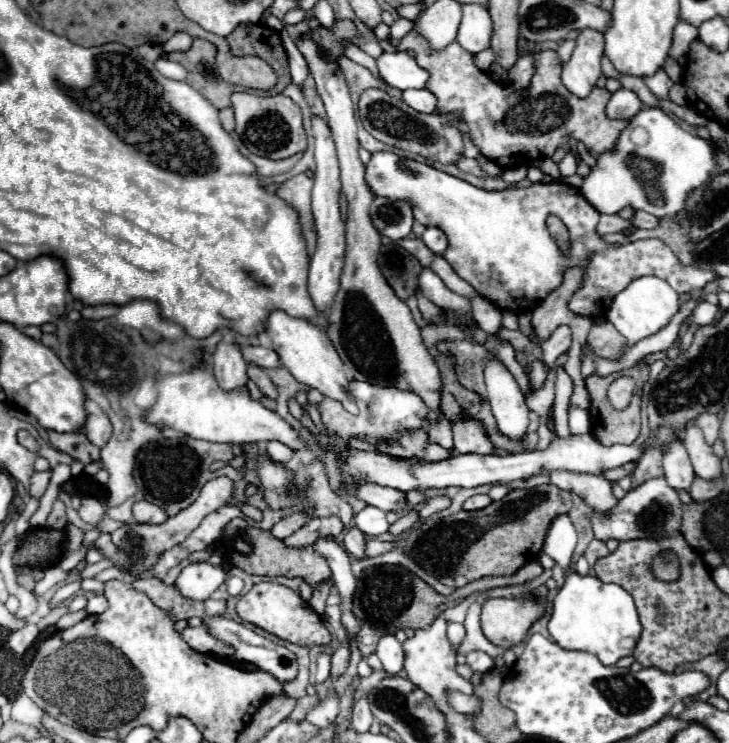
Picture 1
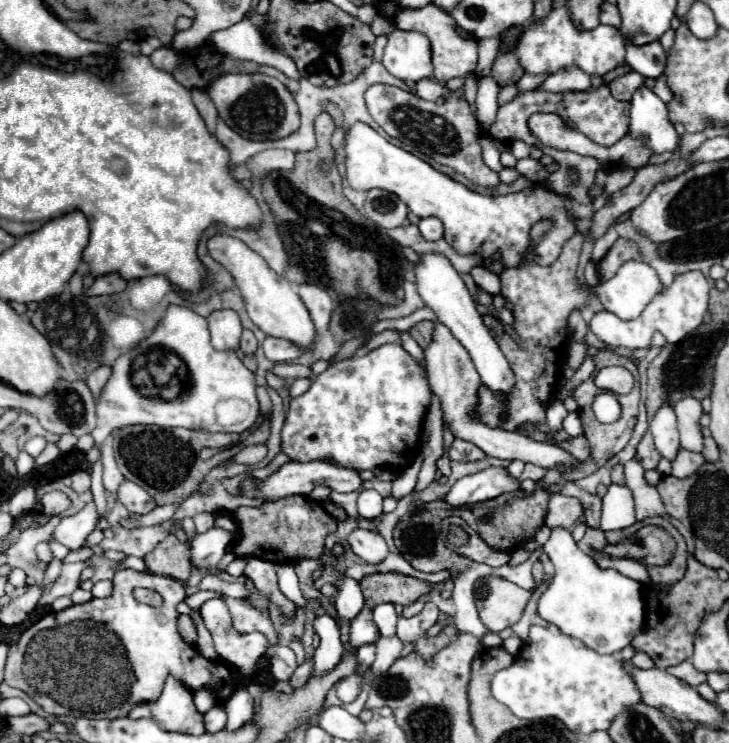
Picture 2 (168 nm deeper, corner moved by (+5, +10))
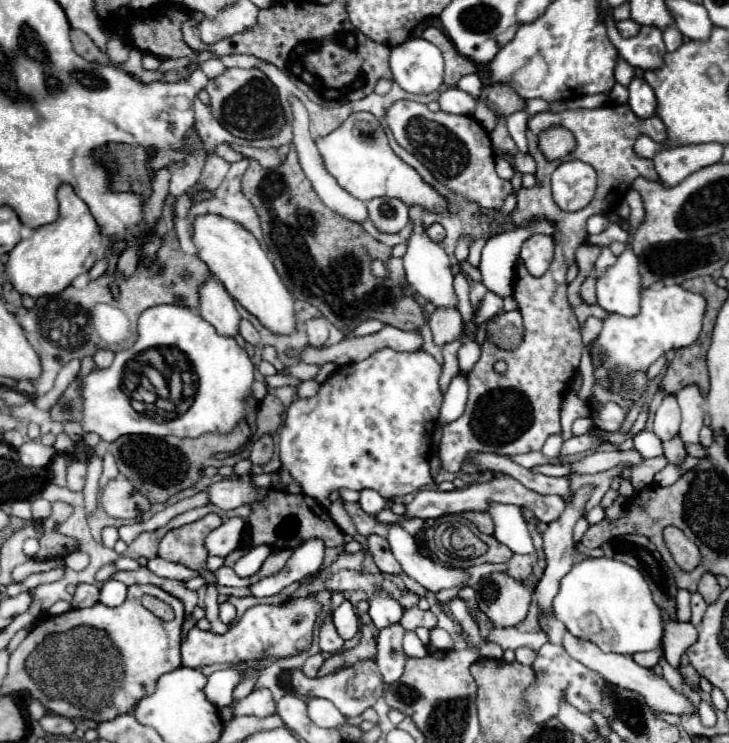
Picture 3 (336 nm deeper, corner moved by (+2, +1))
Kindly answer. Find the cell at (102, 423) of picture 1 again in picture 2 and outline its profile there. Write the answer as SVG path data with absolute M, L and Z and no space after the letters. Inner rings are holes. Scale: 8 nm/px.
M102 364L102 366L98 368L98 372L92 372L92 374L86 378L92 394L98 394L98 392L100 392L100 388L102 388L104 382L108 380L108 376L110 376L110 366Z

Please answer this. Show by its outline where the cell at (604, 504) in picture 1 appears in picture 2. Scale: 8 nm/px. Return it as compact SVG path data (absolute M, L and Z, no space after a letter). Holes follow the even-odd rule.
M438 320L434 322L432 344L424 350L424 356L426 356L426 370L428 370L428 380L430 380L432 392L440 396L442 410L444 410L444 422L450 424L452 434L456 438L462 438L462 440L468 440L468 442L480 446L488 456L532 462L532 464L538 464L542 468L554 468L554 466L572 468L576 464L576 458L572 454L568 454L566 450L562 450L560 446L546 444L546 442L536 442L536 440L532 440L532 438L528 438L520 432L506 432L506 430L488 428L486 424L482 424L474 418L472 412L478 404L478 394L476 392L478 392L478 386L482 384L480 376L478 376L466 348Z

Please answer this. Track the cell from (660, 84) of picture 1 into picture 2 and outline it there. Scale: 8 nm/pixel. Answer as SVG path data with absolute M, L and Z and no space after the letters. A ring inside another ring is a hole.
M624 36L624 46L626 46L626 62L632 66L632 70L642 74L644 78L656 80L664 72L666 52L658 40L654 40L652 44L636 46L628 40L628 36Z

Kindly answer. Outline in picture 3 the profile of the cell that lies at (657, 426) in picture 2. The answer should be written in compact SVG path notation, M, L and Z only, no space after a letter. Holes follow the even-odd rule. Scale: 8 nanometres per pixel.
M667 395L655 413L653 433L661 441L669 441L679 433L679 423L681 423L681 413L679 413L675 395Z

